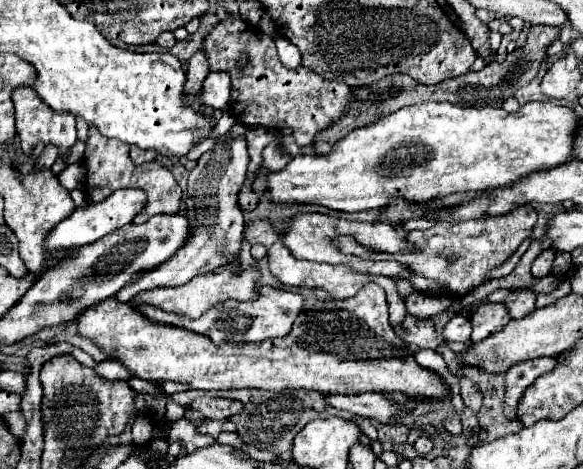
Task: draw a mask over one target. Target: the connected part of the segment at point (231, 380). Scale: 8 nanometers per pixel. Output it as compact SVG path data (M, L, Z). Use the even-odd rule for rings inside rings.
M364 285L360 293L350 299L334 301L314 301L314 305L306 307L298 321L294 321L290 333L286 337L276 337L274 341L250 343L250 345L214 345L208 337L168 327L156 325L142 317L136 309L126 303L120 303L116 297L108 297L96 307L84 311L78 319L78 331L82 337L92 339L104 353L116 357L116 361L124 363L138 379L148 381L178 381L194 385L194 389L266 389L266 391L284 391L284 389L312 389L320 393L406 393L406 395L424 395L432 399L444 399L448 385L444 379L430 369L420 367L414 361L410 349L398 341L394 329L388 323L388 303L386 293L380 285Z

